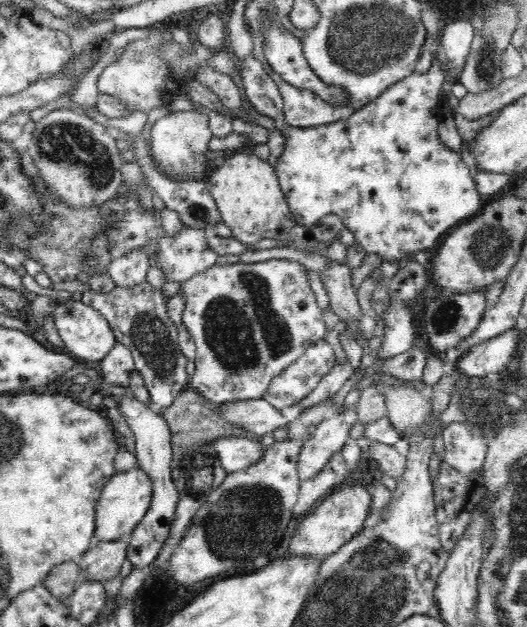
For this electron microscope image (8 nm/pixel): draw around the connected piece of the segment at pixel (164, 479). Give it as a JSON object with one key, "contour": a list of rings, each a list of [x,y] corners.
{"contour":[[[128,391],[123,397],[116,398],[119,413],[121,413],[129,423],[131,431],[134,433],[136,441],[136,451],[134,452],[137,463],[141,470],[147,473],[151,480],[152,502],[145,517],[134,528],[131,536],[128,537],[128,547],[126,558],[132,566],[147,569],[158,557],[163,543],[169,536],[171,521],[180,500],[180,494],[173,478],[172,469],[172,443],[171,434],[167,421],[152,406],[141,403],[141,400]]]}

